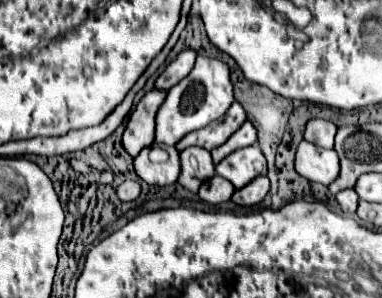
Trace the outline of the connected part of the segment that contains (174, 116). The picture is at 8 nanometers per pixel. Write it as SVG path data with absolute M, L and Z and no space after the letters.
M198 56L192 72L178 86L168 90L164 104L156 114L156 146L176 146L176 142L186 134L200 130L224 116L232 102L234 94L228 66L216 58Z

